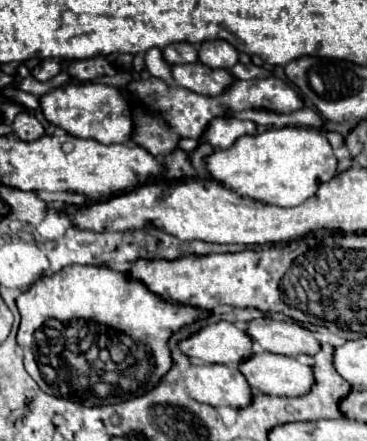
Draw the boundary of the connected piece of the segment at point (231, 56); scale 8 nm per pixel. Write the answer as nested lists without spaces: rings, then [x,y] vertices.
[[[214,39],[198,47],[198,61],[214,69],[220,67],[220,69],[230,71],[238,63],[238,51],[230,43],[222,39]]]

